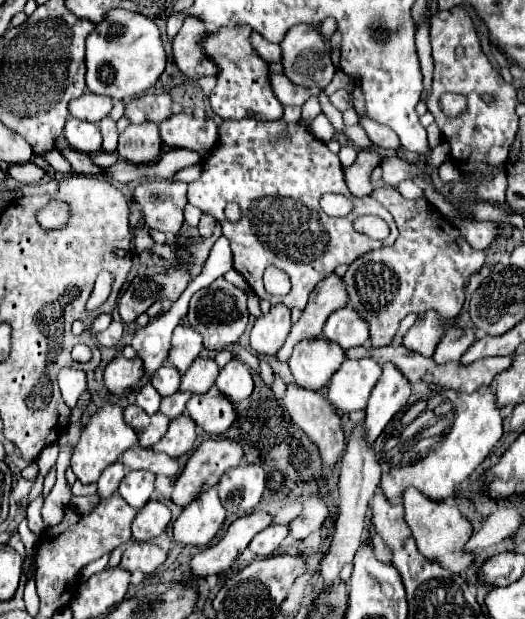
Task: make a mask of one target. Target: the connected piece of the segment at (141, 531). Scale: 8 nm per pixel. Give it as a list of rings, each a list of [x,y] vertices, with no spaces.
[[[150,499],[146,507],[138,509],[136,519],[132,523],[132,537],[134,541],[152,541],[166,531],[170,523],[170,509],[158,501]]]

